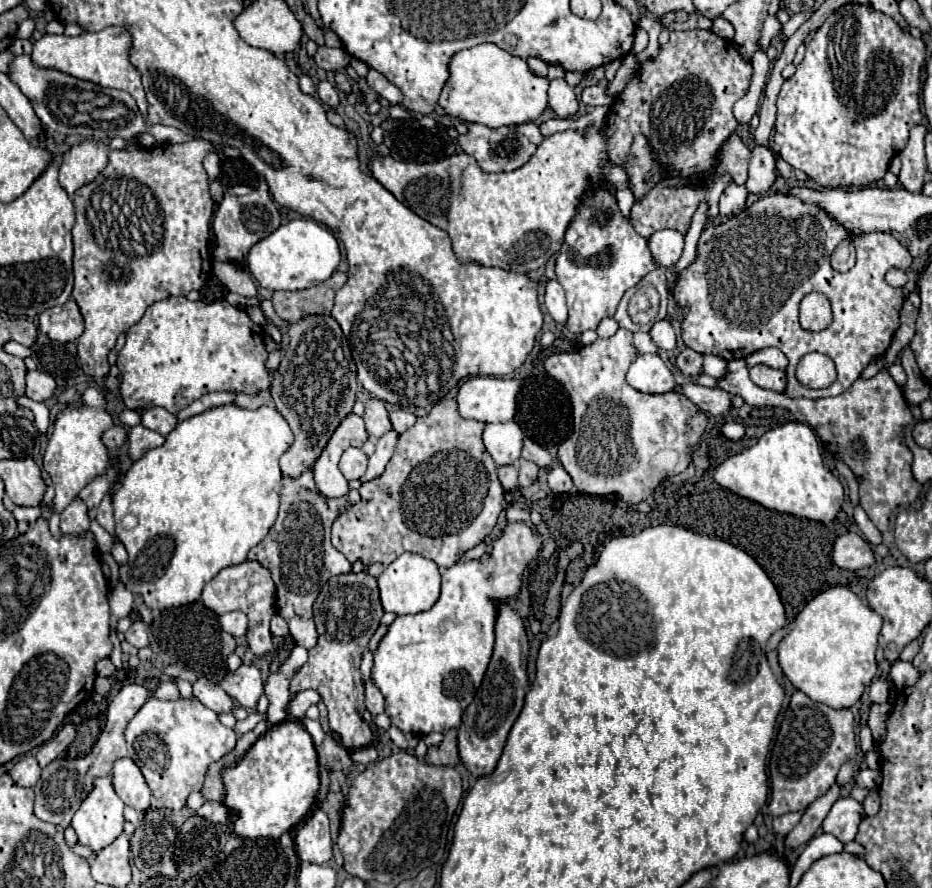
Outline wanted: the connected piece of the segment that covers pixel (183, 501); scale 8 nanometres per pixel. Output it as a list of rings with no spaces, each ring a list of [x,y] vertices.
[[[233,402],[179,422],[161,448],[149,450],[125,472],[119,492],[113,496],[115,534],[129,554],[127,568],[119,570],[121,582],[131,592],[141,592],[149,608],[165,610],[195,602],[205,582],[223,568],[245,562],[247,552],[267,536],[277,518],[279,458],[291,444],[293,432],[273,406],[247,410]]]

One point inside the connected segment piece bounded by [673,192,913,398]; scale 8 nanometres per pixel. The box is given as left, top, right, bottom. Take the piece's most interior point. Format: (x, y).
(743, 292)

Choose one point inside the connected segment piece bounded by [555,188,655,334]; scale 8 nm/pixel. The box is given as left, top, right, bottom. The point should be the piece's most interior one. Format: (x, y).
(602, 257)

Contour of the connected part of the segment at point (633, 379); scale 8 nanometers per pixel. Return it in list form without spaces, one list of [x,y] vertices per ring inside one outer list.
[[[657,354],[637,356],[629,366],[627,384],[643,394],[665,394],[675,388],[671,370]]]

